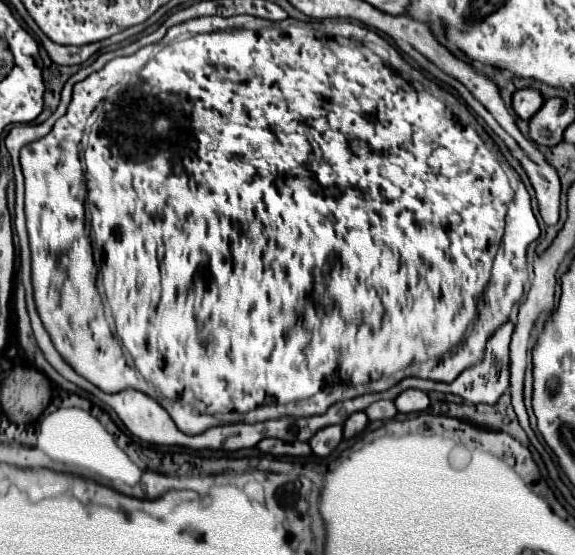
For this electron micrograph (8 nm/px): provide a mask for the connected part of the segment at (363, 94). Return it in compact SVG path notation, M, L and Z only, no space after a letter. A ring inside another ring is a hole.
M247 16L247 26L234 26L232 20L238 18L194 18L170 28L164 40L142 48L136 56L110 60L102 70L90 74L74 86L68 112L54 124L52 132L20 150L20 166L26 184L24 212L32 252L34 302L54 348L80 376L90 380L102 392L112 394L134 386L134 370L130 366L138 366L136 362L140 362L143 364L143 369L139 371L141 376L170 398L164 400L162 406L186 434L202 432L204 414L216 412L218 424L224 424L224 414L232 416L230 422L246 422L246 416L250 416L250 412L258 412L258 406L272 404L284 406L280 416L322 414L334 402L370 392L370 382L402 372L410 368L410 364L434 360L434 356L442 356L442 352L454 356L454 372L464 372L482 360L486 340L508 320L512 306L522 298L524 284L528 280L526 248L541 233L532 212L531 197L519 174L507 163L473 113L452 94L422 76L420 70L412 68L398 49L384 42L376 32L370 32L365 25L354 24L348 19L305 23L287 18L276 27L266 28L260 23L261 18ZM103 100L104 108L92 124L88 148L82 149L81 139L88 116ZM126 244L130 244L130 262L126 262ZM486 288L490 288L490 292L498 292L498 296L486 296ZM474 318L476 334L468 334L468 338L464 338Z

